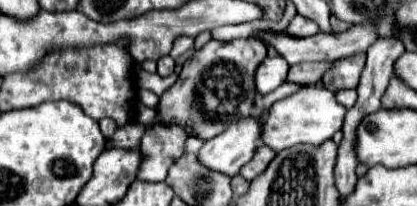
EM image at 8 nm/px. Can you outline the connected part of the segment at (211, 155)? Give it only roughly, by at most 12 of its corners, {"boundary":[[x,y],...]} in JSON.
{"boundary":[[238,121],[208,139],[200,163],[232,177],[254,157],[262,125]]}

